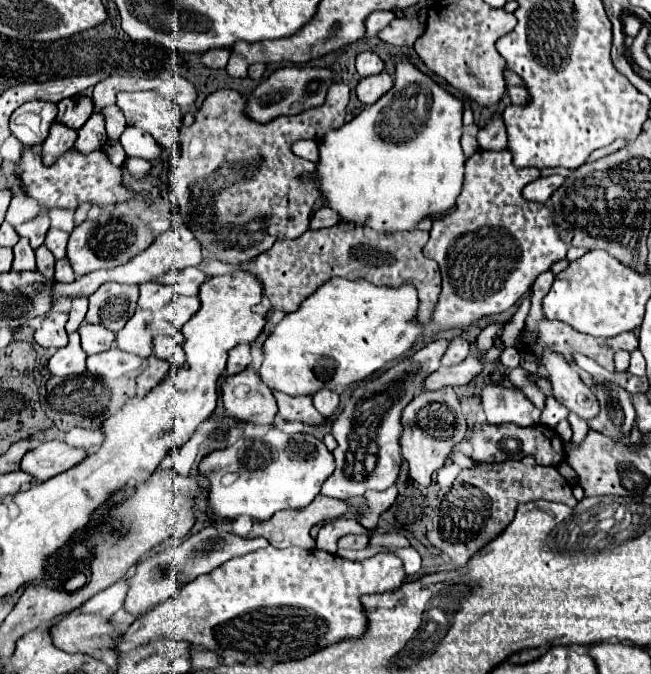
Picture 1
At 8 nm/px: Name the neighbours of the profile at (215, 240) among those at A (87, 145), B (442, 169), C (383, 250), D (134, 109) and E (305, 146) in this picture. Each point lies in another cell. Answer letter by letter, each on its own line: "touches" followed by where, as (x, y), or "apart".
A: apart
B: touches (331, 128)
C: touches (282, 239)
D: touches (180, 138)
E: touches (301, 157)

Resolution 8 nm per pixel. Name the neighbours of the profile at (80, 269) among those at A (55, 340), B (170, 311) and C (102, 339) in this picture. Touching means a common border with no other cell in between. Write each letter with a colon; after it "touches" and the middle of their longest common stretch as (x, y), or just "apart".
A: apart
B: apart
C: apart

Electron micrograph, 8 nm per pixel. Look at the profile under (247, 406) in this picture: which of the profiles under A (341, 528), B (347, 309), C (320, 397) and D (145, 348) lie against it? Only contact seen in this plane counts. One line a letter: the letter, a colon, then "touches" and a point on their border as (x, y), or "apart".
A: apart
B: touches (264, 382)
C: apart
D: apart

